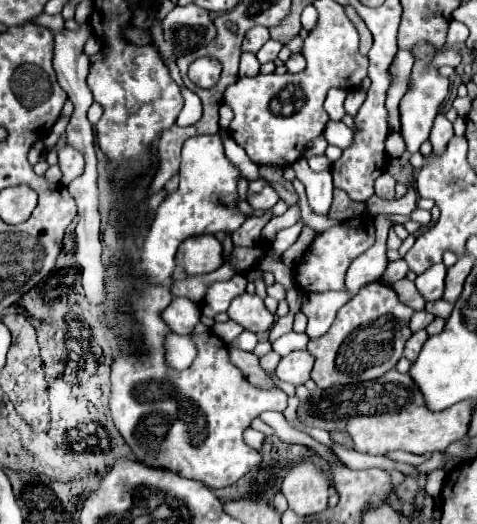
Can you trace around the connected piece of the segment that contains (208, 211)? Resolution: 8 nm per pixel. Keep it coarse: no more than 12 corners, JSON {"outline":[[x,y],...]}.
{"outline":[[220,135],[182,147],[180,185],[146,235],[152,283],[174,273],[178,245],[232,233],[242,173]]}

